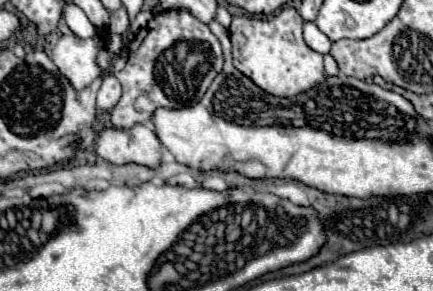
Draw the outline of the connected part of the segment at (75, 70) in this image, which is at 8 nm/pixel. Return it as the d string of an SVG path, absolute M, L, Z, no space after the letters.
M95 28L95 36L87 40L77 38L75 34L63 34L53 46L51 58L55 56L55 66L67 76L71 86L81 90L105 72L97 64L101 48L105 48L105 32L99 28Z

